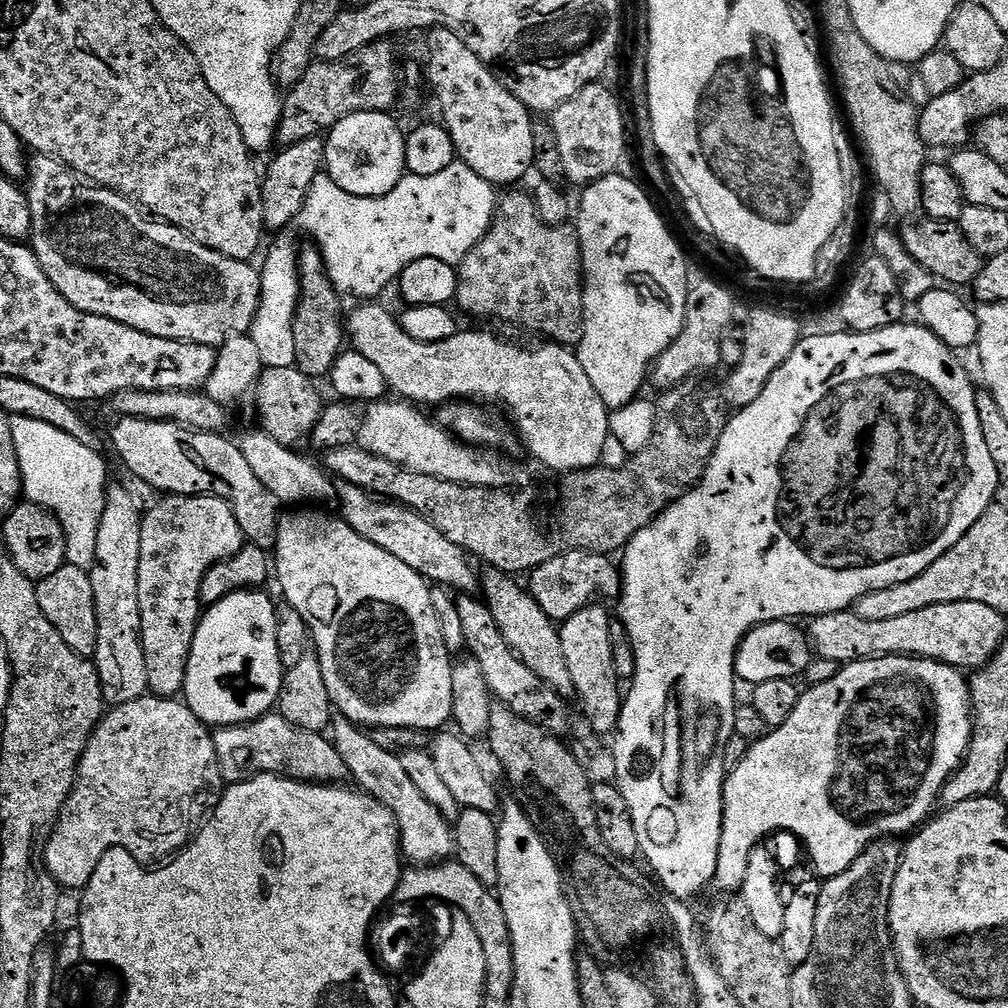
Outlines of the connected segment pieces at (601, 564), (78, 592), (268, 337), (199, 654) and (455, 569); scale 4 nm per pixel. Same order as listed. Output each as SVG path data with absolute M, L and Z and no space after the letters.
M569 548L559 552L554 558L542 562L542 566L532 569L527 577L526 591L538 602L549 618L554 622L569 620L578 610L589 607L599 596L619 597L622 572L611 564L603 552L587 552L581 548Z
M66 562L58 570L54 570L54 574L50 574L50 578L36 584L36 593L38 594L38 606L42 606L42 614L46 614L46 618L50 618L50 626L54 626L54 630L58 630L62 642L66 642L66 646L70 646L70 650L74 650L74 654L85 658L95 657L98 646L98 614L94 610L94 586L89 569L79 568Z
M288 234L277 235L268 248L268 257L260 274L260 305L250 329L251 338L258 348L264 368L295 368L292 345L292 323L295 320L296 304L299 302L300 286L297 272L298 241Z
M264 590L232 592L201 615L188 659L183 699L209 726L250 724L277 707L286 671L278 654L277 605Z
M339 481L336 486L336 498L337 494L340 502L339 517L346 521L348 527L361 534L362 538L382 547L382 550L394 555L394 558L410 566L431 583L440 586L450 584L464 594L475 591L475 586L477 589L480 578L470 564L472 560L468 553L450 542L436 526L421 515L395 501L378 499L352 483Z

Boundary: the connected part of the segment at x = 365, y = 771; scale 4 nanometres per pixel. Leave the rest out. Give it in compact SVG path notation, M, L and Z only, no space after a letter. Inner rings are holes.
M338 724L335 725L337 728L334 734L332 733L333 744L336 745L338 754L342 754L342 762L346 762L349 777L353 781L356 779L361 784L357 785L367 795L373 796L395 818L396 829L400 832L403 859L412 866L431 866L447 861L456 851L453 825L418 791L418 786L410 782L410 774L406 774L399 755L378 746L354 724Z

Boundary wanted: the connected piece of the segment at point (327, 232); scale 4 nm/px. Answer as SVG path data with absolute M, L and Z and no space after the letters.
M459 162L446 166L442 174L405 174L398 186L385 196L355 196L339 188L326 174L321 174L314 178L309 188L298 225L319 248L330 282L340 296L353 296L356 302L368 302L380 298L387 284L395 285L402 270L406 270L410 262L418 262L418 258L438 258L447 264L459 265L490 230L498 203L496 192L486 178L478 178L470 166Z

